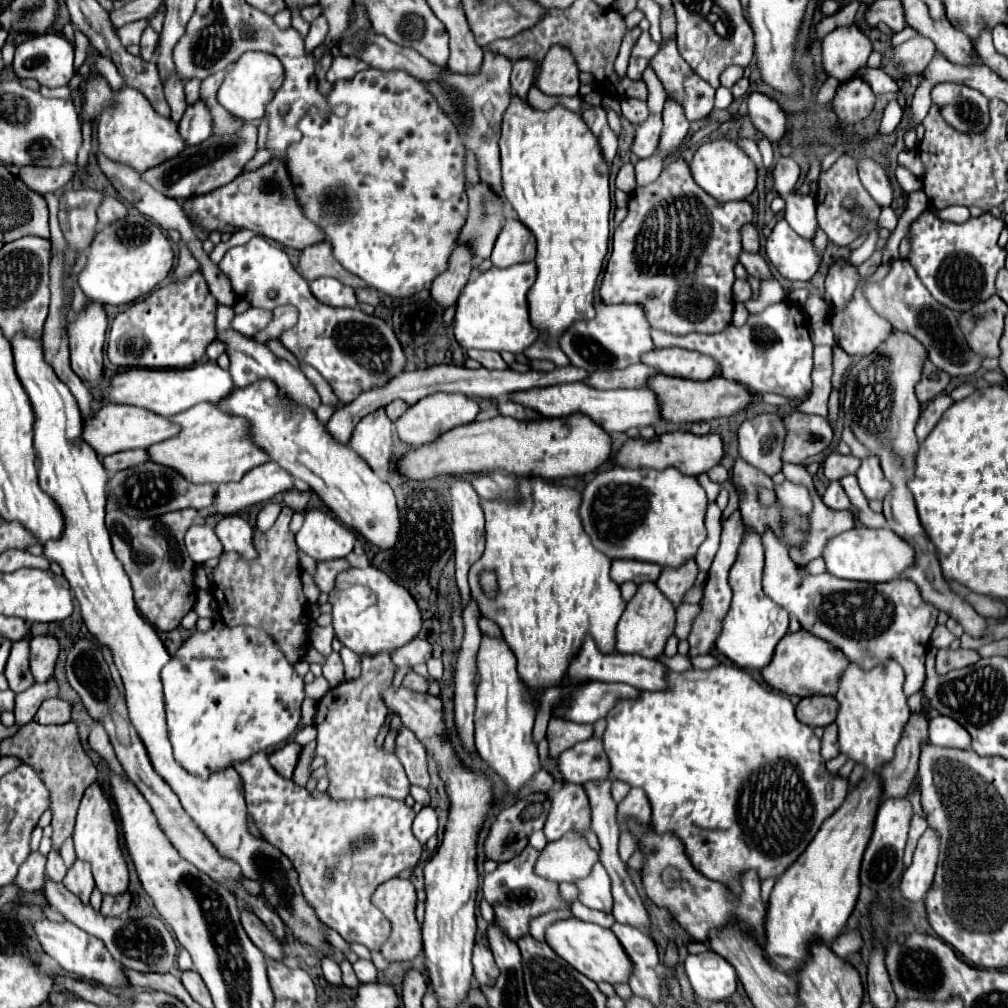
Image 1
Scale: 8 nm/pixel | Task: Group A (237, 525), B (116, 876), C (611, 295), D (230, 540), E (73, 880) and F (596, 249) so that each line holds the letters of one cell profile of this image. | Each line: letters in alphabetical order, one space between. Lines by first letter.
A D
B
C
E
F

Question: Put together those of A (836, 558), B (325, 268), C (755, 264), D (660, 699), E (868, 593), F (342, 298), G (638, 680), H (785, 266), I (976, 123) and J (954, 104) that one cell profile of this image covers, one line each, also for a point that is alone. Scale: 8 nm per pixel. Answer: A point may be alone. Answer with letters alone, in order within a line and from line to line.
A
B
C
D
E
F
G
H
I J

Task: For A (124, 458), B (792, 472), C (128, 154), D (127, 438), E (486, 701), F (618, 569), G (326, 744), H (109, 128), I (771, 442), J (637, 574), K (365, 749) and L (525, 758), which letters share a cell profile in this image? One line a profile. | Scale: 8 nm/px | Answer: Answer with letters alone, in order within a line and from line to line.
A
B
C H
D
E L
F J
G K
I

